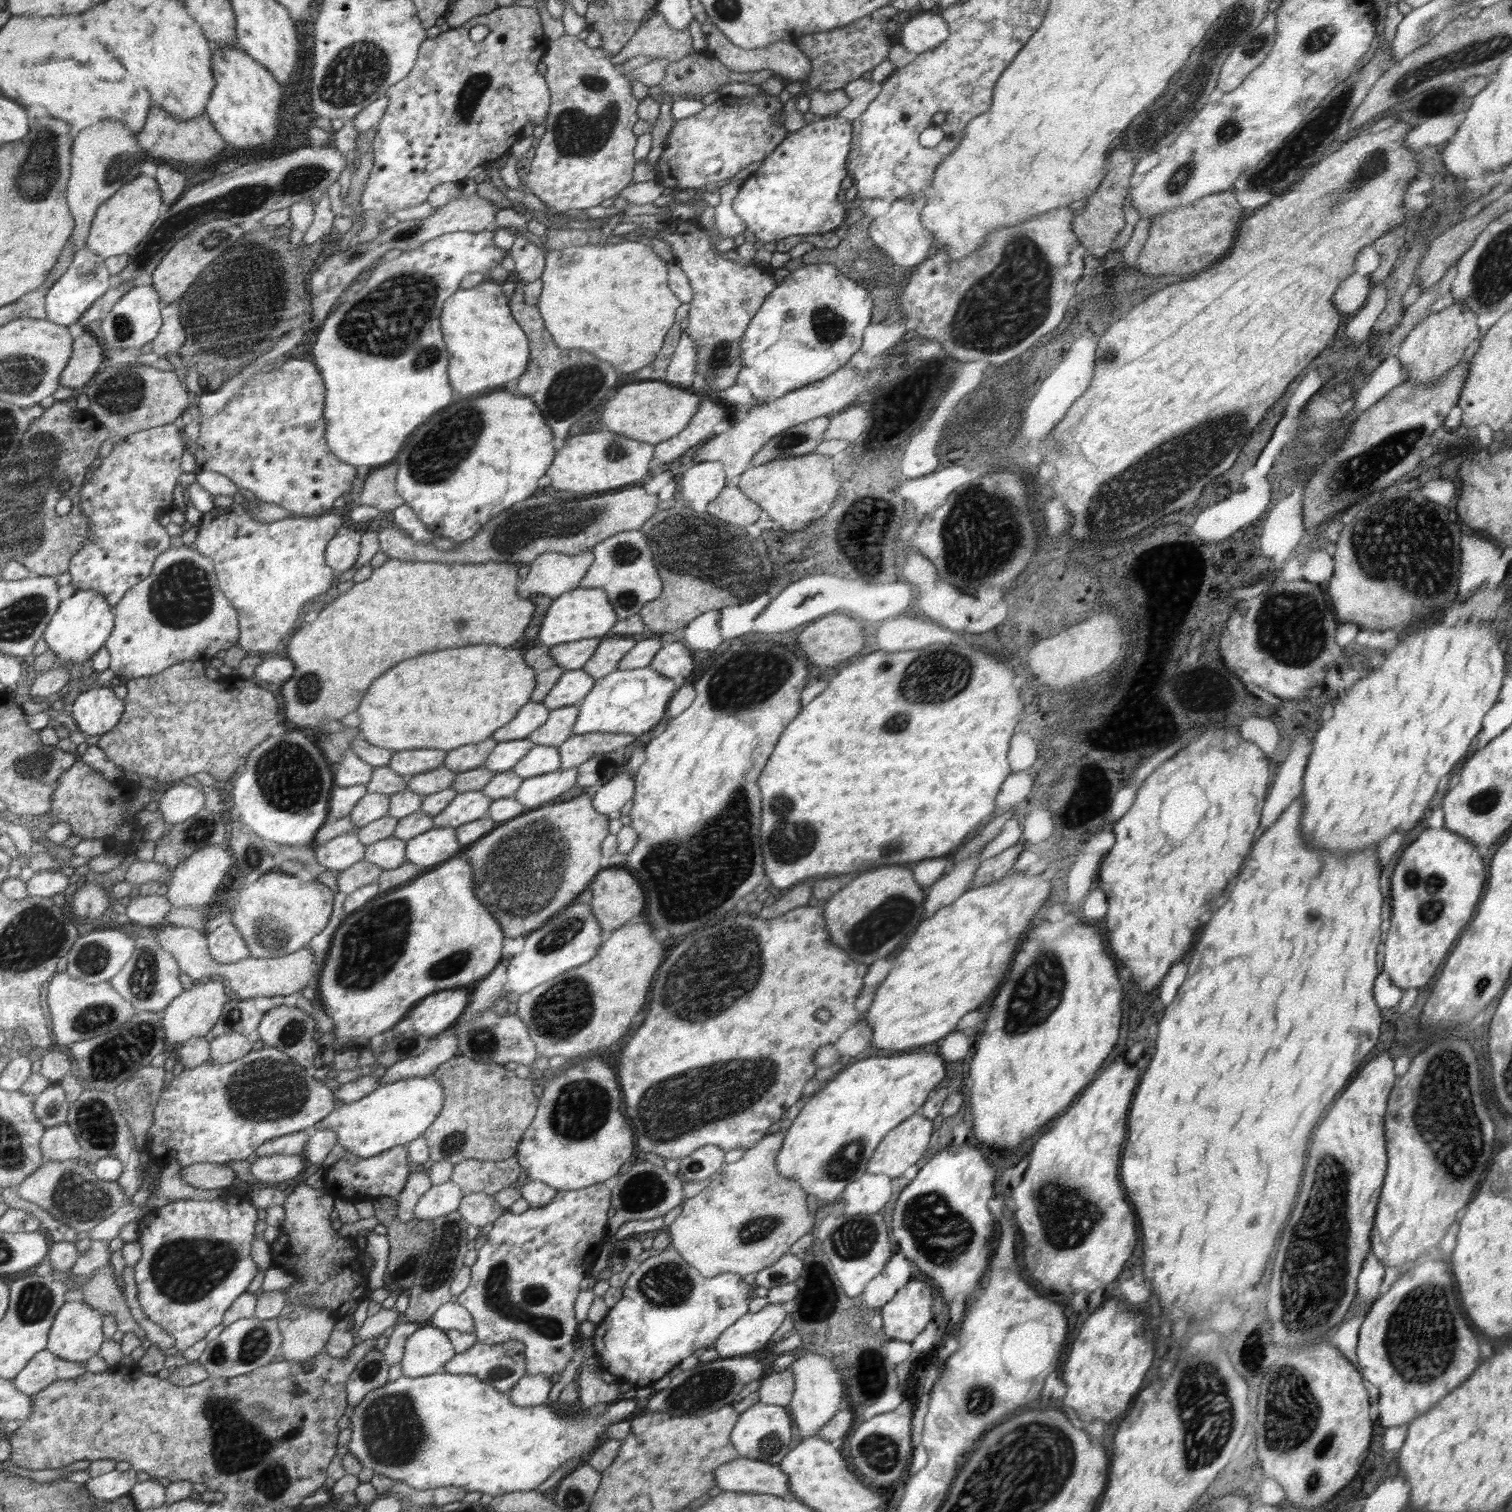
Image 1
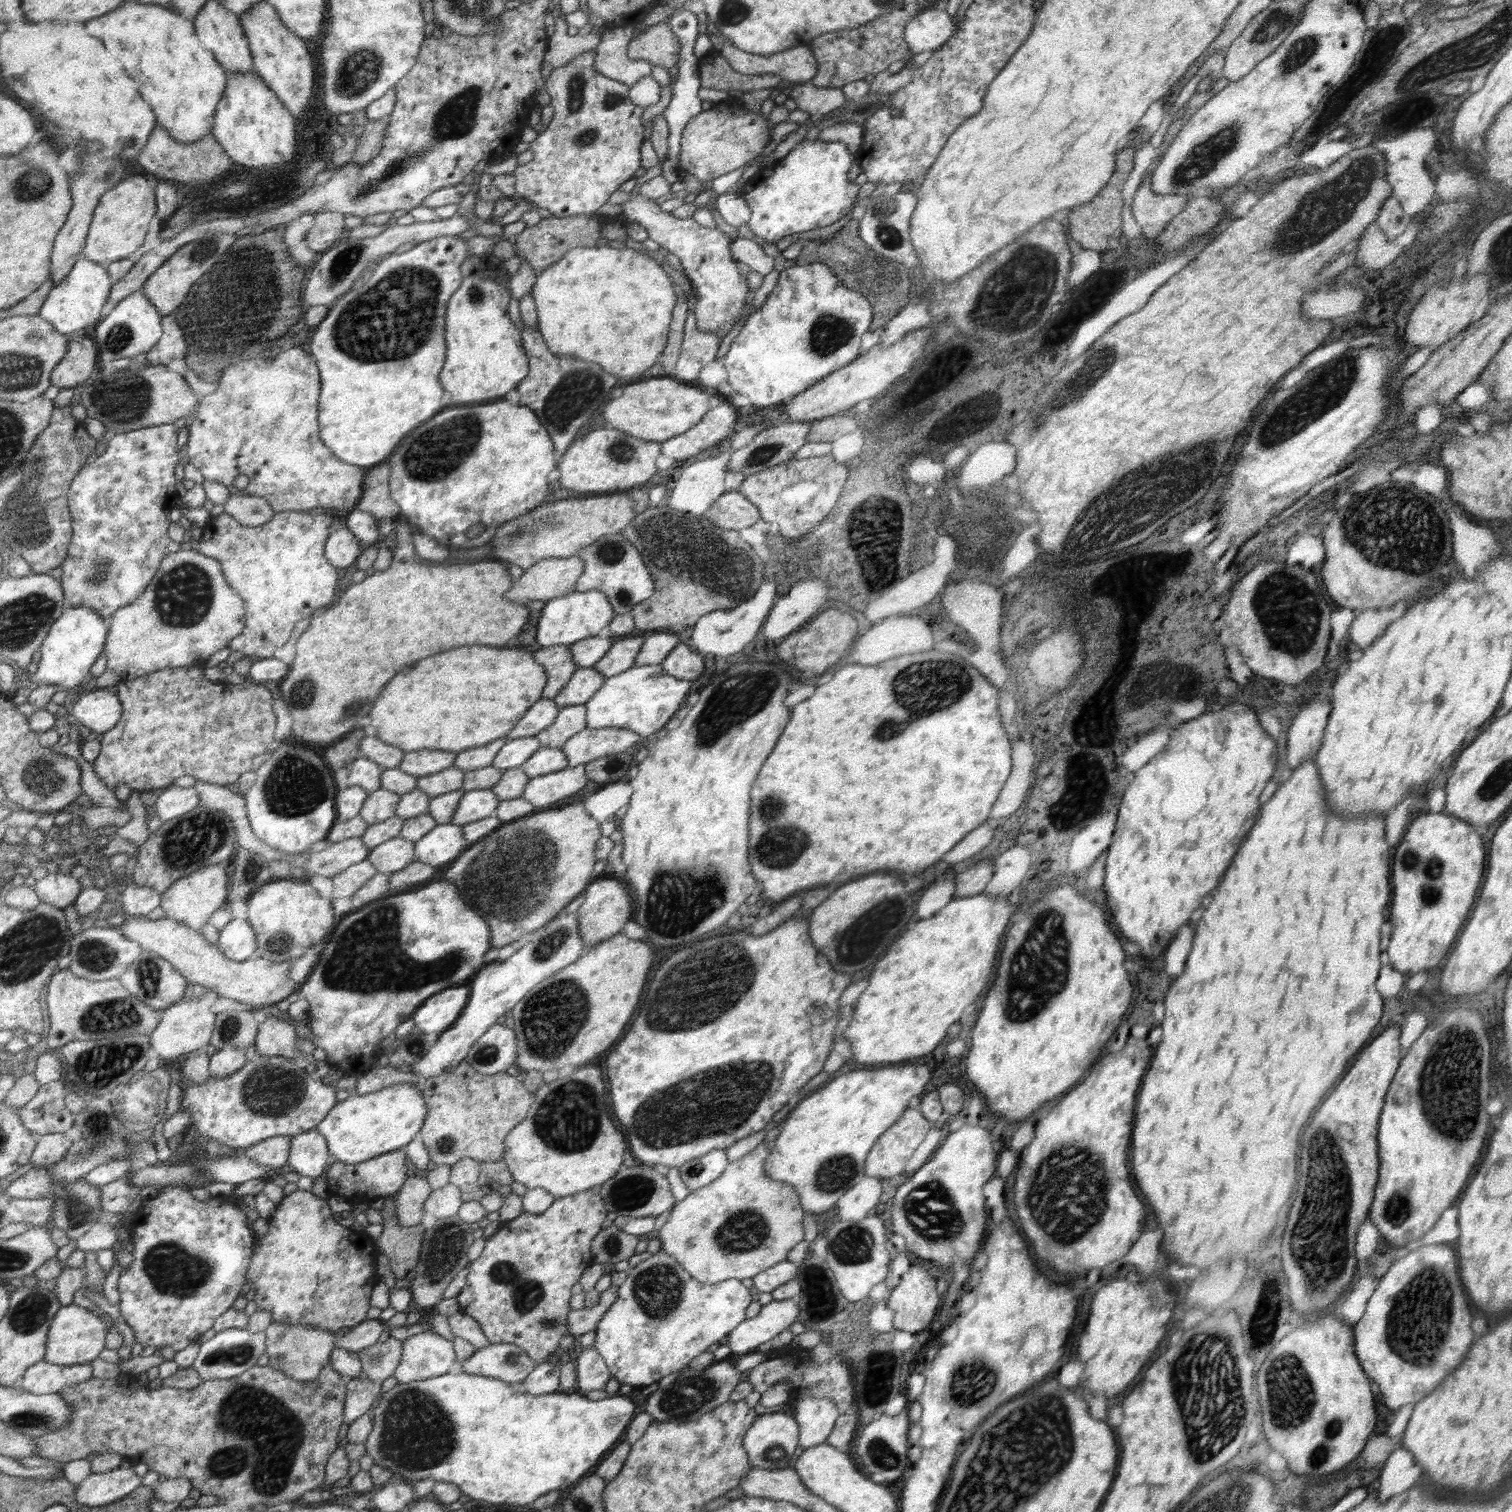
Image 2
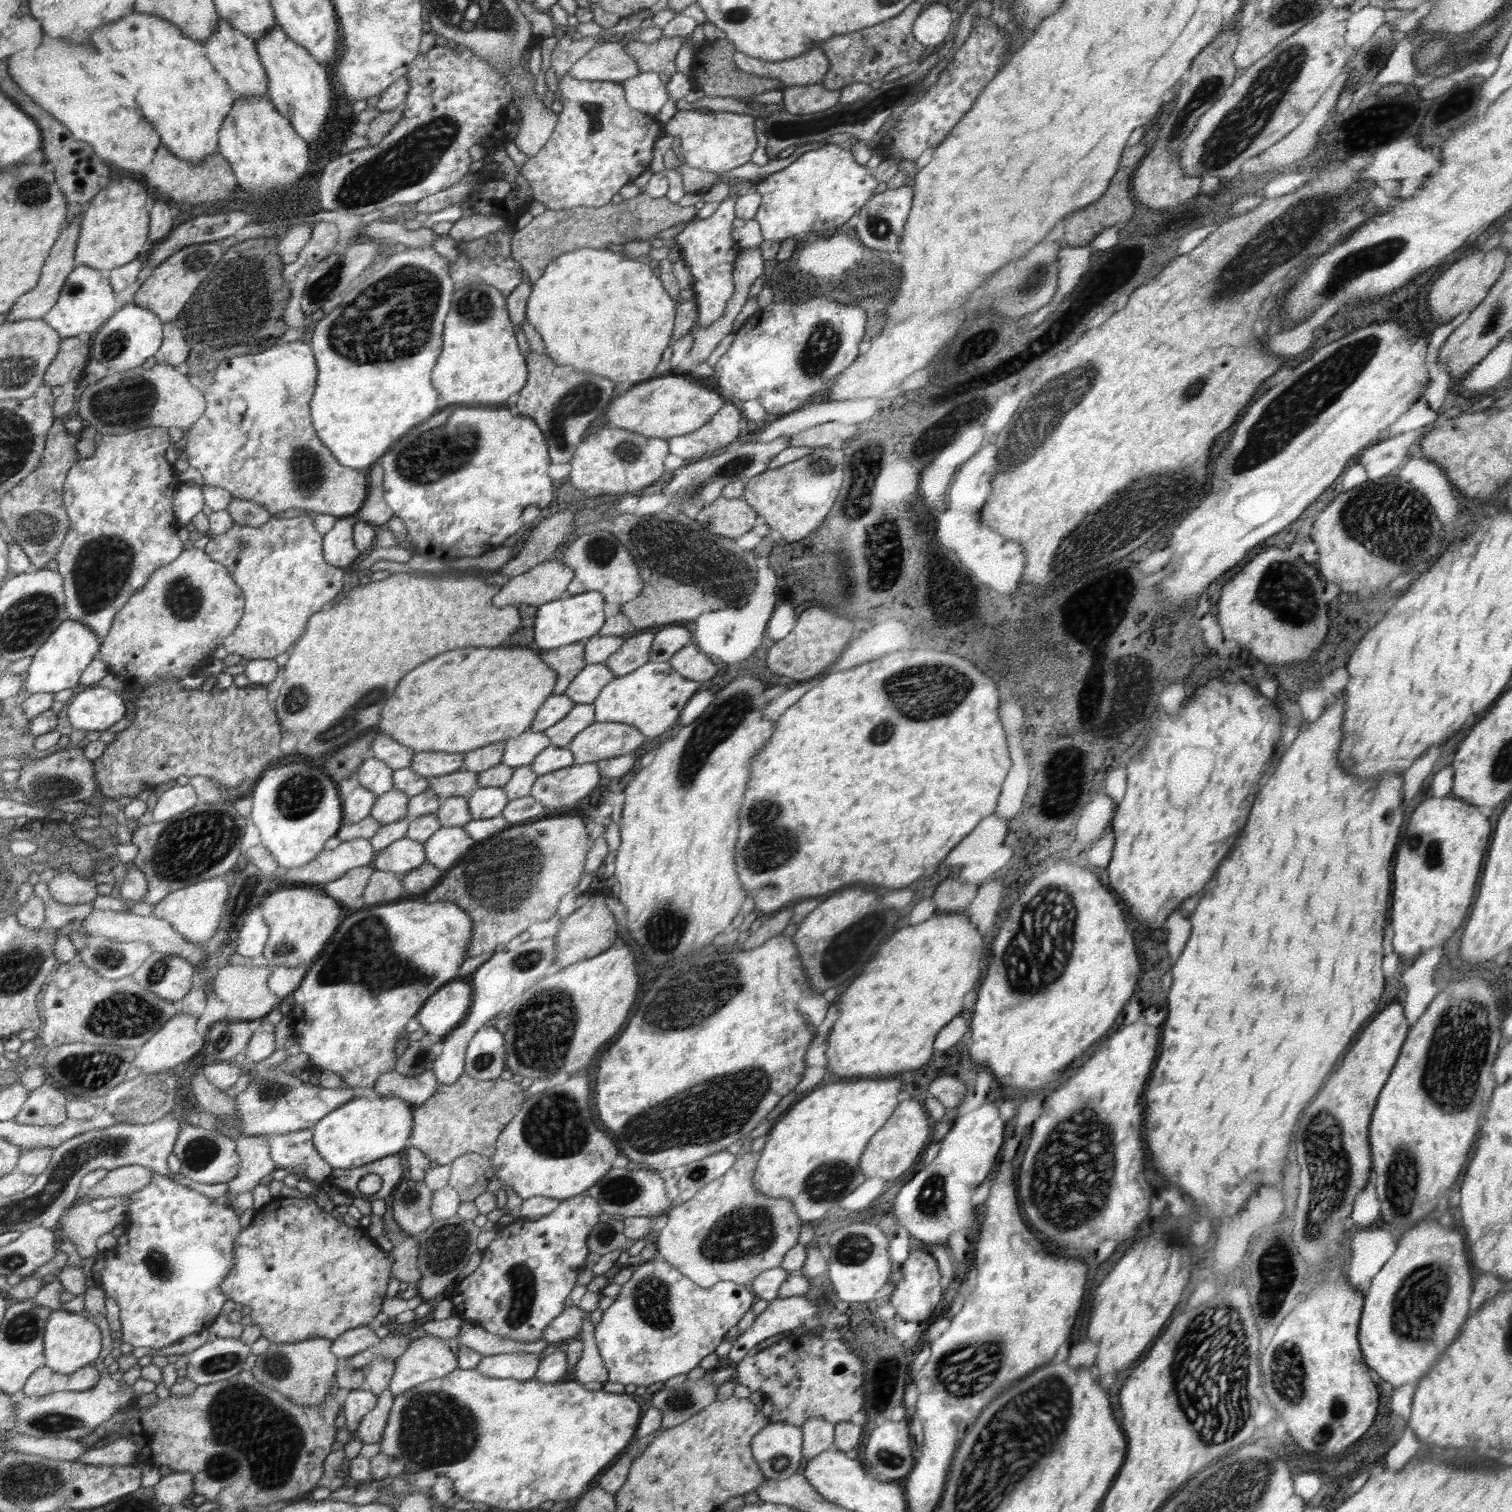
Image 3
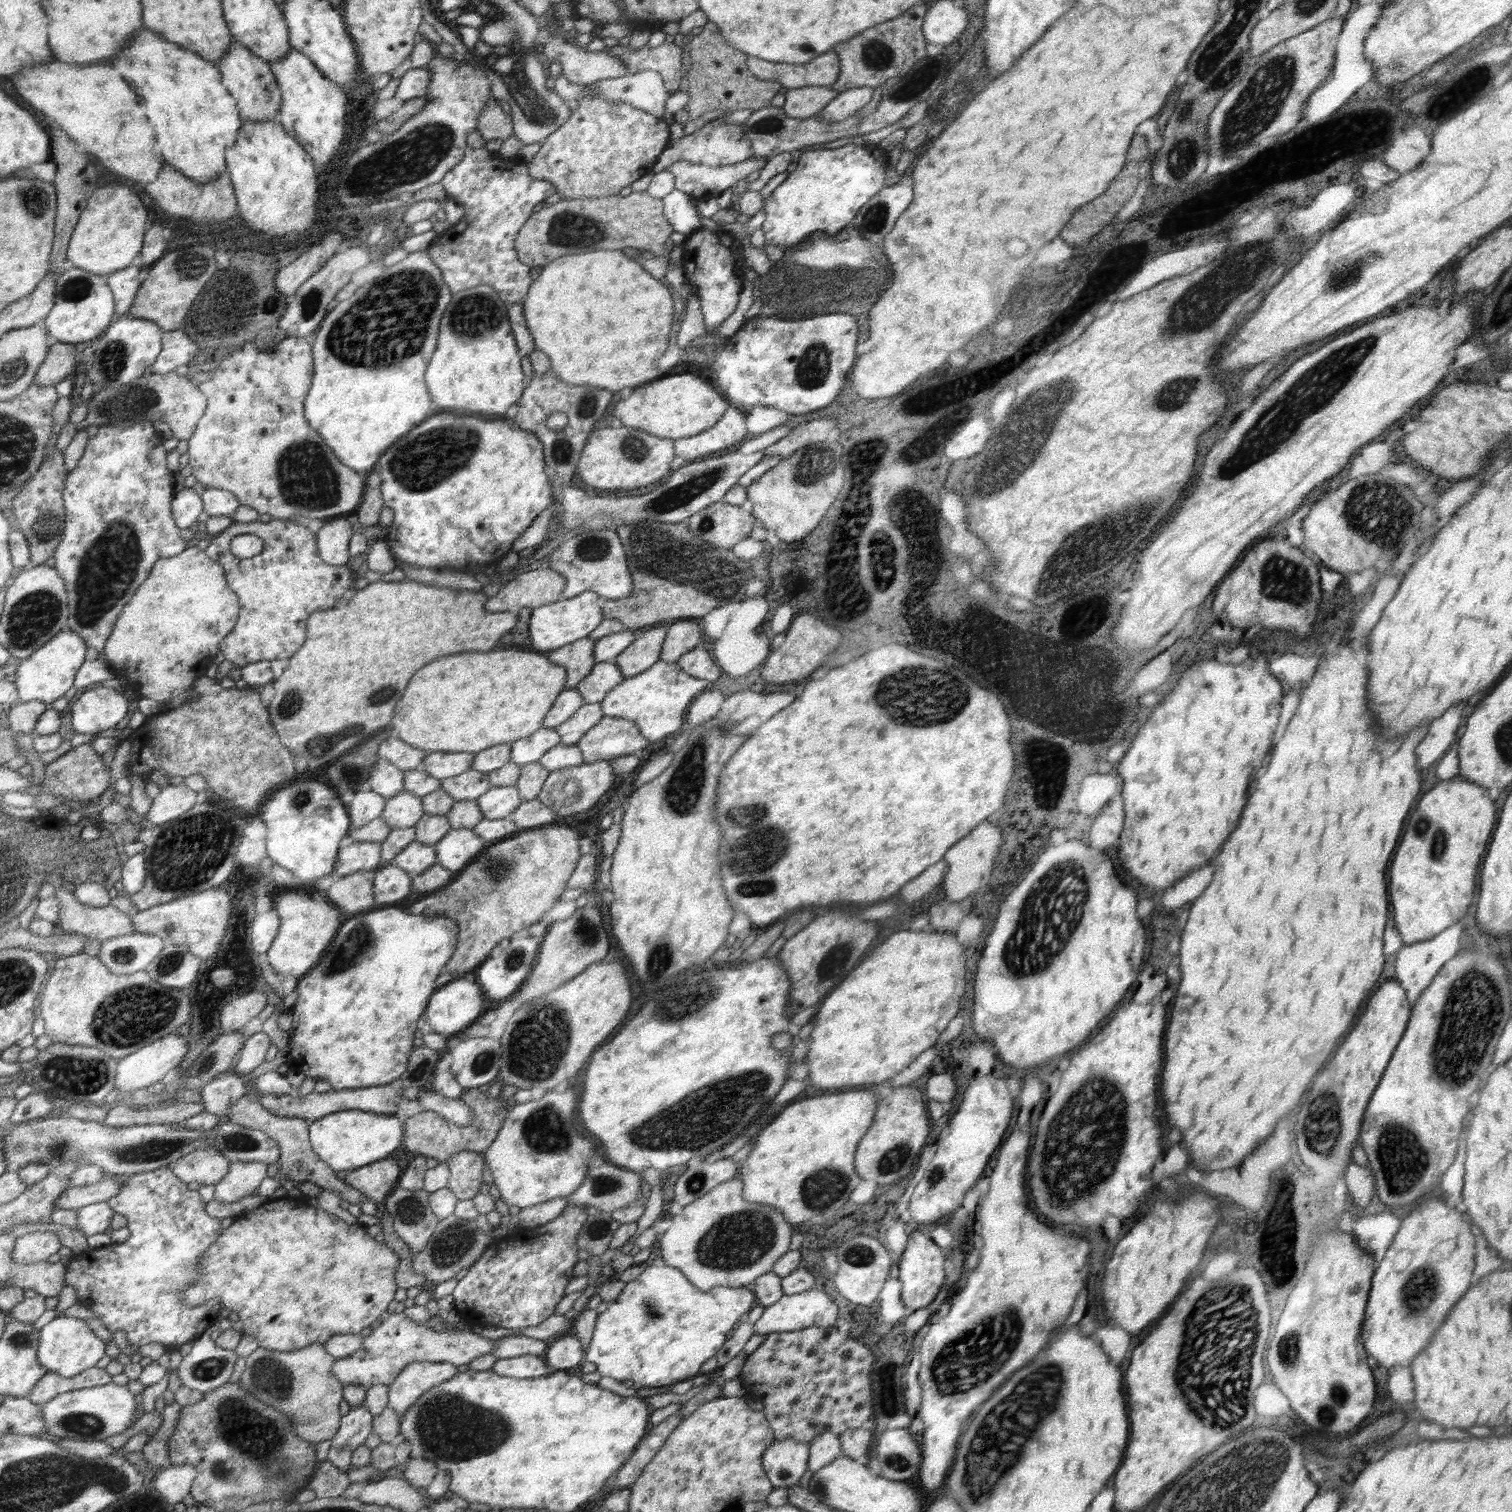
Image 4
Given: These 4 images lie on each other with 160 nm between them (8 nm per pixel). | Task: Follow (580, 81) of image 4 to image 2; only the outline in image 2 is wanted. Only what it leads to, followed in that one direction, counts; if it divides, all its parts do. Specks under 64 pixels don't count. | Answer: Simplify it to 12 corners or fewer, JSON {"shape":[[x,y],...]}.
{"shape":[[632,25],[607,27],[595,70],[634,86],[651,62],[631,60]]}

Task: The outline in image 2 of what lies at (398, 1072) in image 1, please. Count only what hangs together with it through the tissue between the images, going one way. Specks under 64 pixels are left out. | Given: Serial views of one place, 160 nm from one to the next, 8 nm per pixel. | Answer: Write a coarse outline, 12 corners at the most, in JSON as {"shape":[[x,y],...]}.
{"shape":[[579,915],[470,984],[464,1017],[411,1070],[421,1080],[466,1060],[473,1045],[540,982],[586,953]]}

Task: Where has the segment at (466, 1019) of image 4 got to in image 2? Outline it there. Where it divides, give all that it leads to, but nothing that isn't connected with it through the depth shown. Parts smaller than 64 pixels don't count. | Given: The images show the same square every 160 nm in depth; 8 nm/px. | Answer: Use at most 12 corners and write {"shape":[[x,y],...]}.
{"shape":[[464,986],[428,999],[411,1020],[424,1035],[440,1036],[459,1021]]}

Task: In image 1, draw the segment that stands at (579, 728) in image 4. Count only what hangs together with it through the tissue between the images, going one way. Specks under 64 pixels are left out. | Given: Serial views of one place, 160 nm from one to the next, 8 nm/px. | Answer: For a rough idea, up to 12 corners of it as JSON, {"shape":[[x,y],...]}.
{"shape":[[578,704],[551,710],[527,738],[558,746],[571,736]]}

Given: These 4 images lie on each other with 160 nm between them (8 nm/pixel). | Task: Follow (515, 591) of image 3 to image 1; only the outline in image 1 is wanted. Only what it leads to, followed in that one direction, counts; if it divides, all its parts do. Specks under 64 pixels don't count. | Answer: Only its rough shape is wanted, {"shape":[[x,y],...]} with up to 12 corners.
{"shape":[[591,549],[545,553],[530,563],[520,596],[559,597],[579,588]]}

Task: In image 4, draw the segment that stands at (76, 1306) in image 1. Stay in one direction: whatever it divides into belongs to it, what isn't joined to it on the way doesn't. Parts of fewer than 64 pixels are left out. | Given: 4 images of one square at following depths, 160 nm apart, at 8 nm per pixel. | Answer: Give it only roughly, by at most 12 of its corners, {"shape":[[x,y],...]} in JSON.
{"shape":[[62,1314],[39,1330],[39,1362],[64,1378],[91,1369],[104,1342]]}

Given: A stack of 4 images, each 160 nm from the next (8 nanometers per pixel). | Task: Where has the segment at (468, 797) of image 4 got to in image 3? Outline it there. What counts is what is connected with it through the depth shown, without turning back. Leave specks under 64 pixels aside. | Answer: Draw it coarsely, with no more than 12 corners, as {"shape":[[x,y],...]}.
{"shape":[[460,769],[428,777],[427,789],[442,798],[468,797],[478,774]]}

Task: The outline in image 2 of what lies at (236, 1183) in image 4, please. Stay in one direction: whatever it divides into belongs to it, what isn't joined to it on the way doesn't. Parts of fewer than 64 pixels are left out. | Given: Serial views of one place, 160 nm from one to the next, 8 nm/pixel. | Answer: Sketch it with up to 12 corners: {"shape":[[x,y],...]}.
{"shape":[[289,1136],[270,1137],[241,1153],[261,1165],[286,1169]]}

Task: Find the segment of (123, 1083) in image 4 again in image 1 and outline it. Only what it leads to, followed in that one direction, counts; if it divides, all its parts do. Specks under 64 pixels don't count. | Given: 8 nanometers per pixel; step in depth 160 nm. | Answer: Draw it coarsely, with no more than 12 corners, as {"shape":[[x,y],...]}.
{"shape":[[219,980],[186,989],[163,1011],[168,1051],[206,1037],[230,1000]]}

